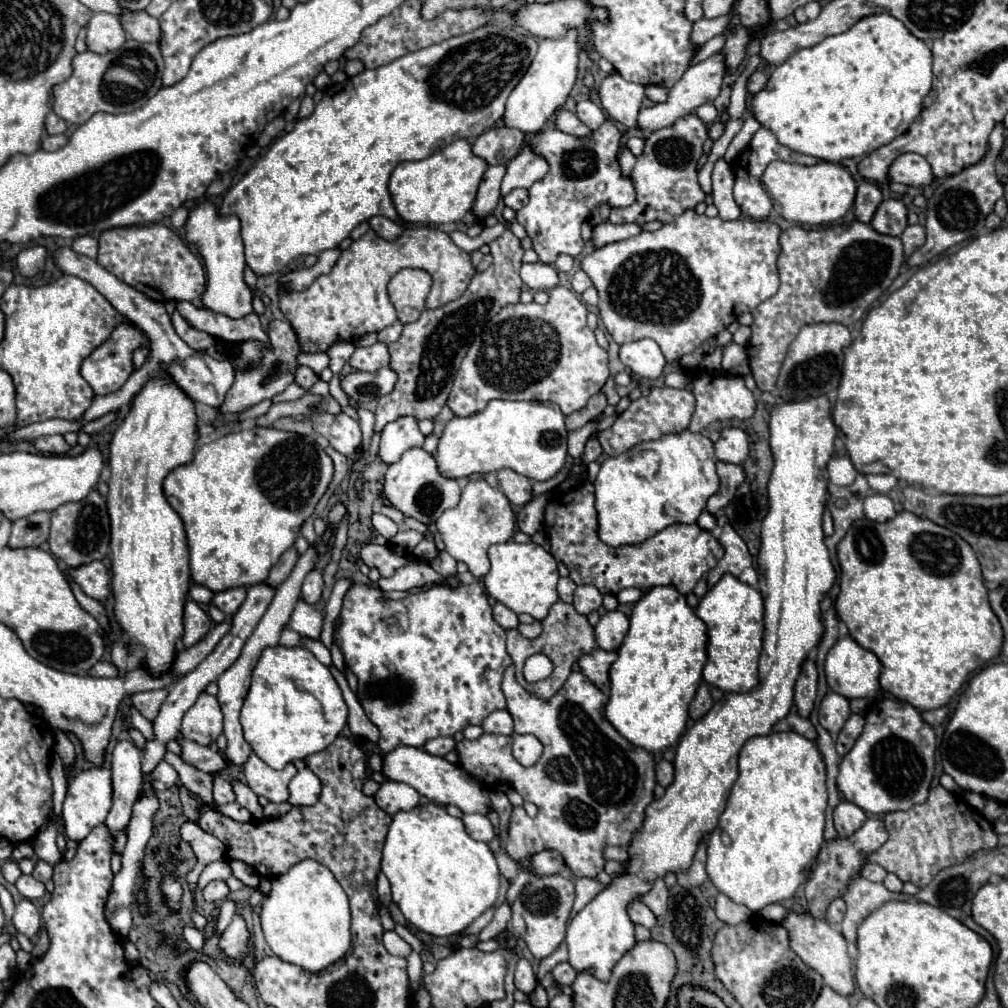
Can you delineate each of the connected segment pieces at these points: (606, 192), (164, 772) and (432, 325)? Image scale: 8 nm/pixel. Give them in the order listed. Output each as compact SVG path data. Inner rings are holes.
M607 120L601 128L597 128L593 132L591 138L577 138L577 136L565 134L561 130L545 130L545 132L531 136L531 140L527 142L537 154L541 154L549 162L549 172L545 174L545 178L535 182L529 188L529 204L517 212L517 222L525 226L529 238L533 240L533 250L539 254L541 262L553 264L559 254L577 256L585 246L585 242L581 240L581 234L579 234L581 224L601 204L607 202L611 206L629 206L635 200L633 184L629 178L621 178L619 162L615 156L617 146L619 146L619 138L621 138L621 130L611 120Z
M161 760L161 762L155 766L155 770L145 776L145 782L149 782L153 790L171 788L173 784L177 784L177 780L179 780L179 774L177 774L175 768L173 768L171 764L167 764L165 760Z
M505 230L489 246L493 254L493 264L481 274L475 274L467 290L457 300L447 302L435 310L425 310L419 320L403 326L403 334L397 342L389 344L391 370L397 372L397 384L377 402L377 434L399 416L413 416L417 422L435 418L447 402L453 376L465 352L469 350L473 336L477 336L481 332L481 326L487 324L503 306L519 302L519 294L523 288L523 282L519 278L523 258L521 240L511 230Z

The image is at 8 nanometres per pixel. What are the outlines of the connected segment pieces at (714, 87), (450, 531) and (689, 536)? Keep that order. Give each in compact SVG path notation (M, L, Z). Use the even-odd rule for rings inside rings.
M713 54L705 62L689 66L687 72L681 76L681 80L673 88L669 88L669 94L667 94L665 102L659 102L659 104L653 104L649 108L641 108L639 110L639 126L643 130L657 132L661 128L671 126L677 118L695 112L695 108L699 108L701 104L713 102L719 96L719 90L721 90L721 84L723 84L723 76L725 76L725 66L723 66L723 56L721 54Z
M469 480L461 492L461 502L455 508L445 510L437 520L437 530L441 532L445 550L457 562L465 562L473 576L483 578L489 572L487 548L513 538L515 516L507 496L501 490L491 488L485 480Z
M591 482L559 494L555 506L553 498L549 500L545 510L545 532L551 542L551 554L569 568L569 578L575 584L593 584L601 594L617 594L631 586L649 590L669 582L673 582L681 594L689 594L697 580L709 572L725 552L719 540L697 524L673 524L637 546L611 548L603 544L597 536L597 512Z

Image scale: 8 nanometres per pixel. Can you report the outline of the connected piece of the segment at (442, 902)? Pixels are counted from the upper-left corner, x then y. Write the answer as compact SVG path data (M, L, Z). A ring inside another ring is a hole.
M433 802L393 816L381 870L391 882L393 902L403 916L431 936L463 932L498 899L501 876L491 848L485 842L473 840L463 820L449 816L443 806Z

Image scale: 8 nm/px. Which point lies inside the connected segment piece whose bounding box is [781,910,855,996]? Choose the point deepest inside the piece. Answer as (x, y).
(822, 948)

